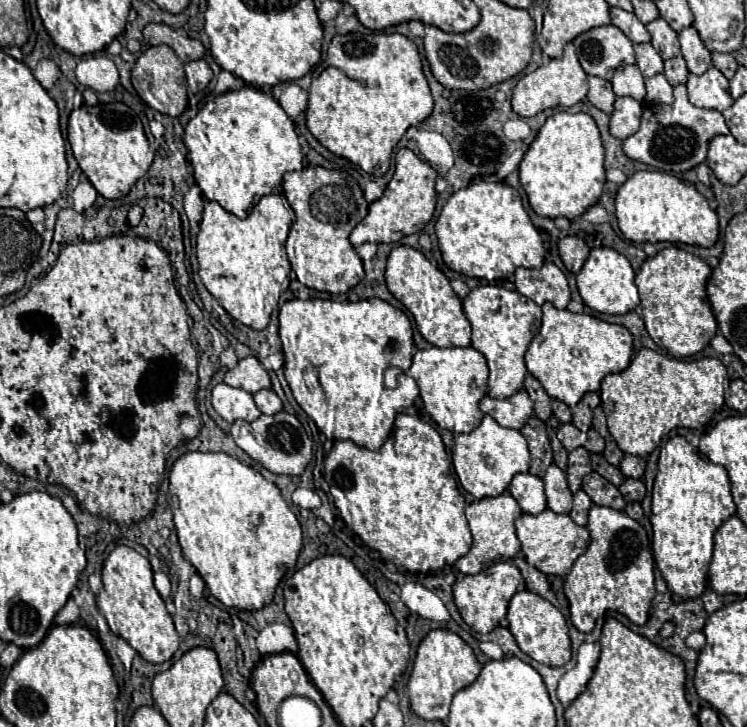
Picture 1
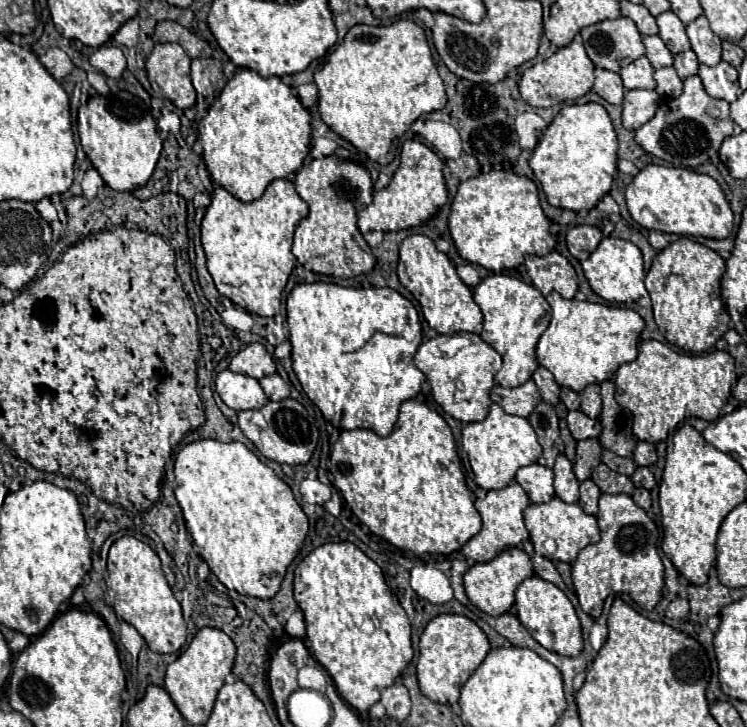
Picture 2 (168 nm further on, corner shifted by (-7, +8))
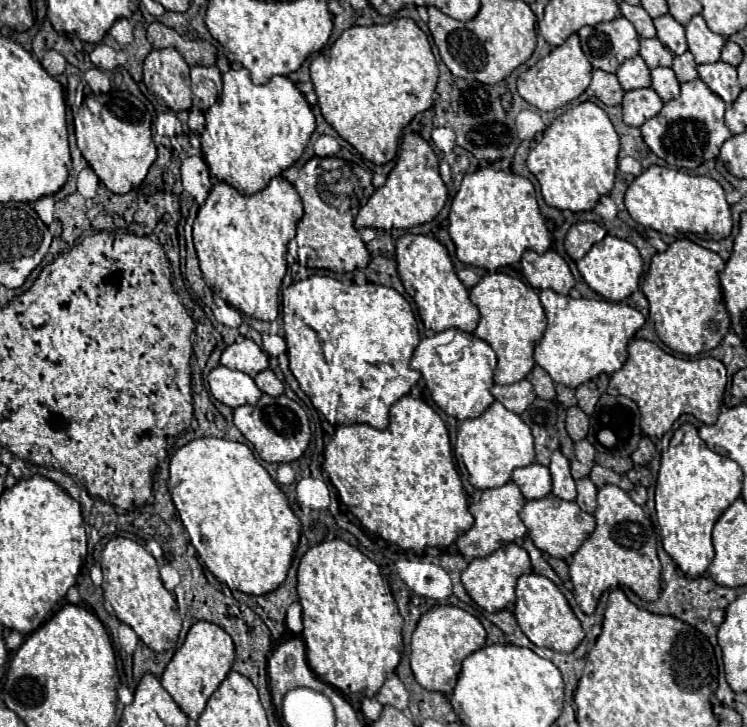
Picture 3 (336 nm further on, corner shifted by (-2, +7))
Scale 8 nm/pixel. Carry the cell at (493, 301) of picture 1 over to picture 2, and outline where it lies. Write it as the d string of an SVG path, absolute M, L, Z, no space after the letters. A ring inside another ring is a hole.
M503 274L486 277L473 290L473 298L479 304L485 318L481 338L487 344L491 344L503 358L503 366L495 374L497 384L501 384L503 388L521 386L531 378L531 374L539 366L535 358L535 346L539 336L545 332L545 328L551 322L551 306L535 286Z

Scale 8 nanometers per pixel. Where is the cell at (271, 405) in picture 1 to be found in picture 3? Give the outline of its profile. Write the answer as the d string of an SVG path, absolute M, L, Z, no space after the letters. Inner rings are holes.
M270 369L260 371L260 373L254 377L254 381L256 381L258 389L260 389L262 393L270 395L270 397L280 397L280 395L284 393L284 385L282 385L282 381L280 381Z

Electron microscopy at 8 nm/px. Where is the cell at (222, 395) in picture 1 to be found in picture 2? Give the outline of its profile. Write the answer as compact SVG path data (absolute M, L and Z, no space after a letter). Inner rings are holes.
M223 370L217 374L215 392L229 408L237 412L259 410L267 404L267 396L255 378L231 370Z

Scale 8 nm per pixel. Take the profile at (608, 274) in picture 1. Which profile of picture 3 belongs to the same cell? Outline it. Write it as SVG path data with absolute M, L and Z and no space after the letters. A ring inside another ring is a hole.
M606 235L576 265L578 265L580 275L588 283L588 287L592 291L596 291L598 295L602 295L604 299L608 299L608 301L618 303L618 301L628 299L634 291L638 291L640 275L642 275L642 257L640 257L638 249L624 239Z

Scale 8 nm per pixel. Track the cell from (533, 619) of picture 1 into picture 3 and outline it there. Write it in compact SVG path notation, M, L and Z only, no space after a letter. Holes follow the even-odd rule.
M530 573L530 575L522 575L518 579L516 585L516 621L520 625L520 629L524 631L524 635L536 645L536 647L546 647L558 653L572 653L580 641L584 639L584 631L580 627L580 621L576 619L576 615L572 613L566 597L560 593L560 589L542 575Z

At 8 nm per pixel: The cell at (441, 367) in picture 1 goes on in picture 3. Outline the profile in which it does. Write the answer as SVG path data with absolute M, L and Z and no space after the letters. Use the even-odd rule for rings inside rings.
M448 329L422 339L420 345L414 349L410 367L422 373L434 403L444 413L460 421L480 417L494 401L490 387L494 385L492 375L496 369L496 353L486 341L478 339L473 333Z

